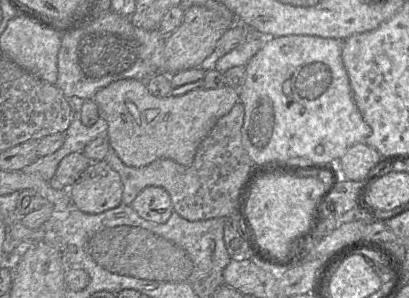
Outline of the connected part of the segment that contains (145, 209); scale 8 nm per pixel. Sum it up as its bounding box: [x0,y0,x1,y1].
[130,186,174,224]

